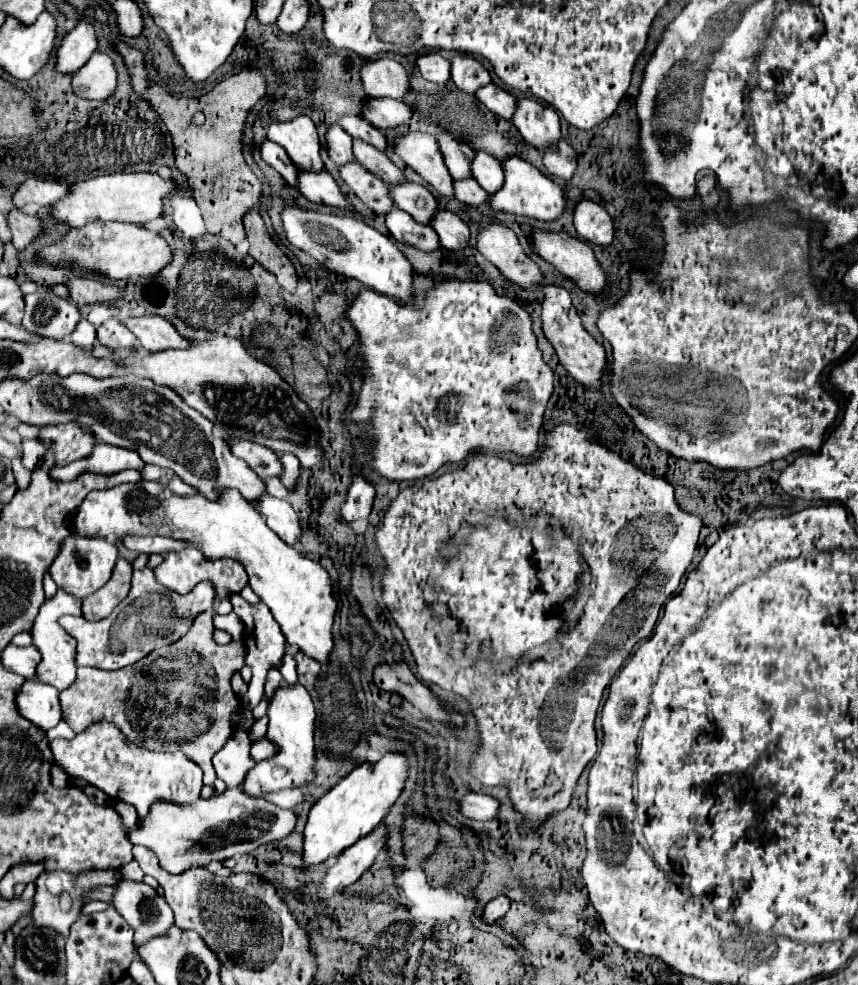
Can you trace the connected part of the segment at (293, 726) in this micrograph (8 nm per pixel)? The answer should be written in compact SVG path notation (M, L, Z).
M282 684L274 698L268 704L268 738L276 744L276 754L268 760L258 762L256 768L244 780L244 790L252 796L264 796L274 790L284 788L300 788L310 784L314 778L316 764L316 746L314 746L314 730L316 730L316 708L308 694L308 690L300 684L288 686Z

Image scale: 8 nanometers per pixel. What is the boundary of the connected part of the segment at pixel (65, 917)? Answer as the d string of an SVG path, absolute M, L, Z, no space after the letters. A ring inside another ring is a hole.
M92 870L92 872L84 872L78 876L72 876L68 872L42 872L38 876L38 890L34 896L34 912L32 918L36 924L52 928L54 932L62 934L64 938L68 938L68 930L72 926L72 922L76 922L76 918L82 916L82 908L84 908L84 894L92 892L98 886L104 884L114 884L116 880L120 880L120 872L118 870Z

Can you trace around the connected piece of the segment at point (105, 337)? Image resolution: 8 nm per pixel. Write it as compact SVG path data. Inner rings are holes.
M116 318L106 320L98 326L96 342L108 348L138 348L138 338Z

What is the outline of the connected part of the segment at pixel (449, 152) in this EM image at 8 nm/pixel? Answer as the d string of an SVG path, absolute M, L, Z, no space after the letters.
M438 136L440 150L444 150L444 162L452 174L454 180L466 180L472 176L472 160L476 156L474 148L470 148L466 142L452 140L452 136Z

